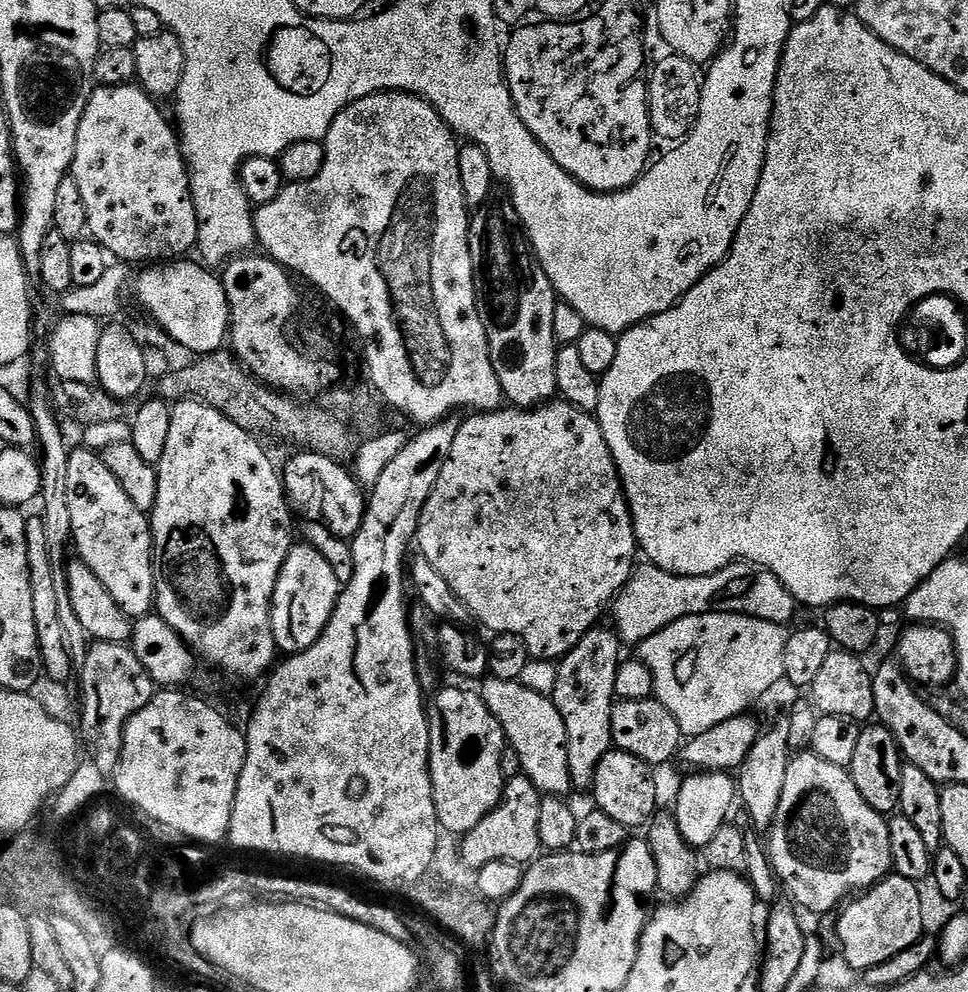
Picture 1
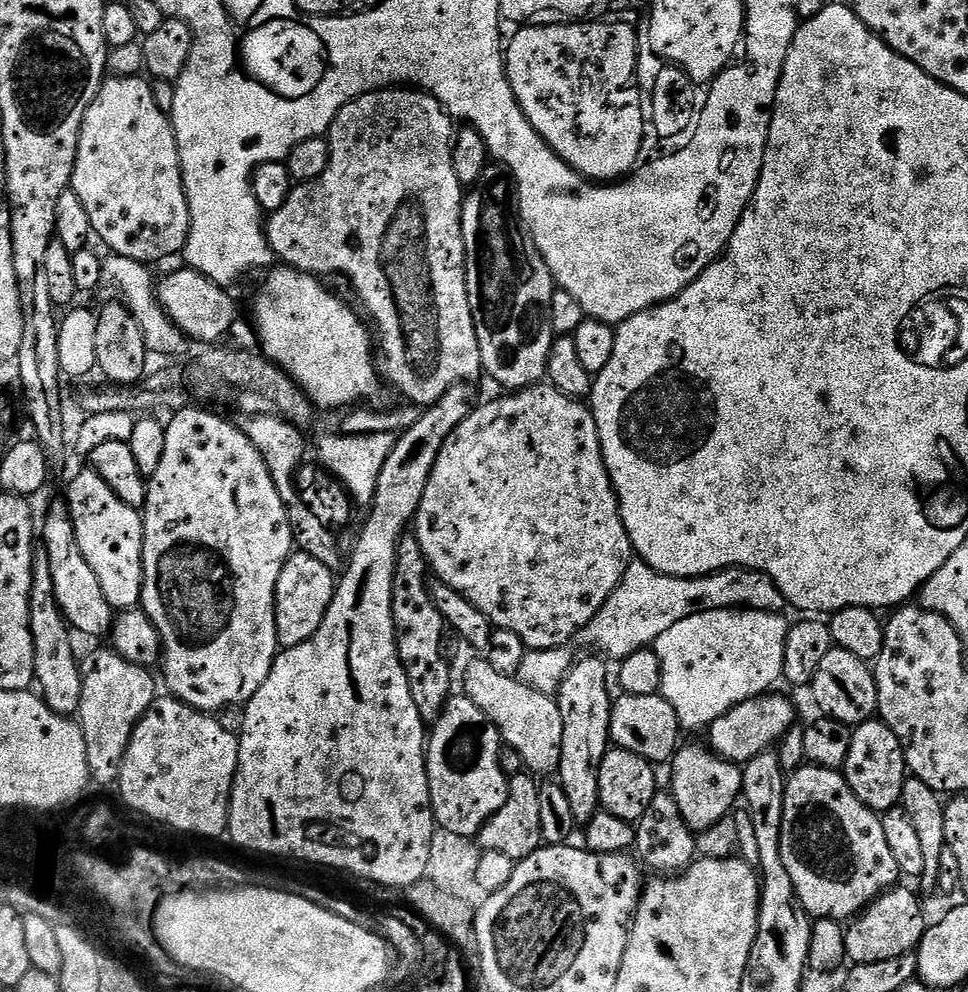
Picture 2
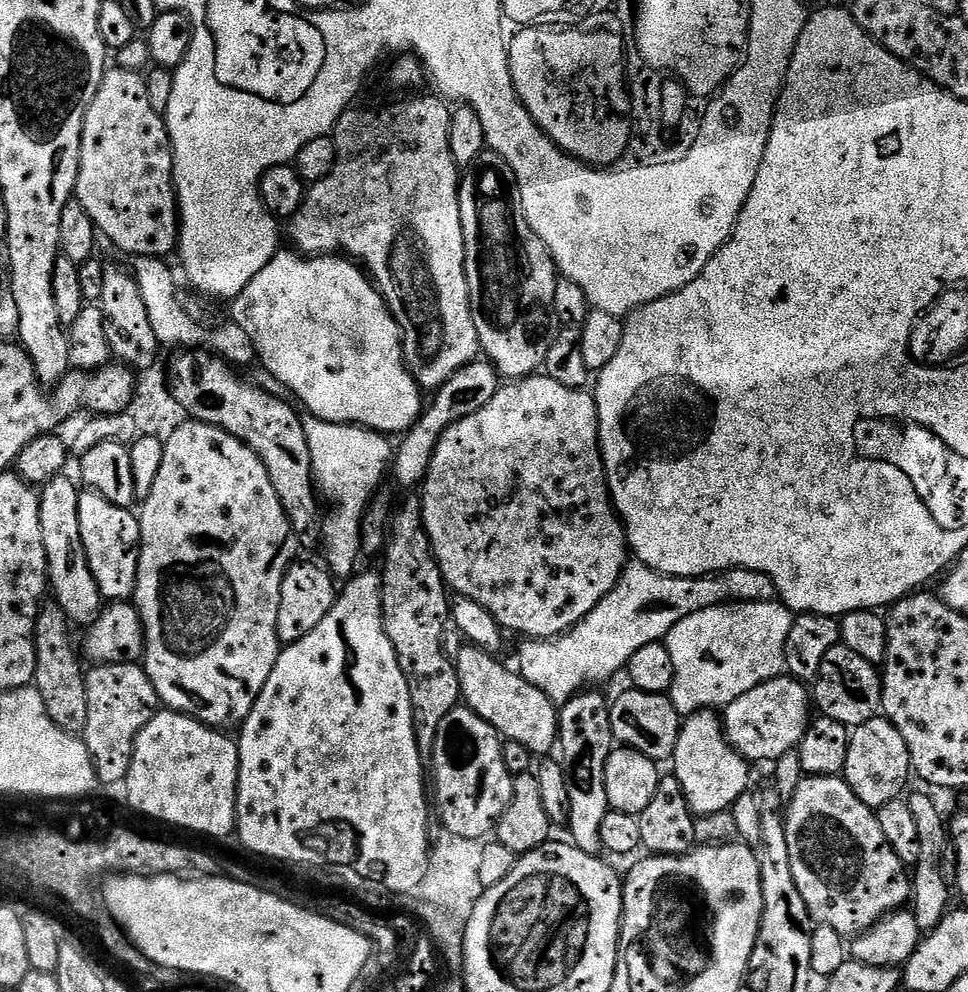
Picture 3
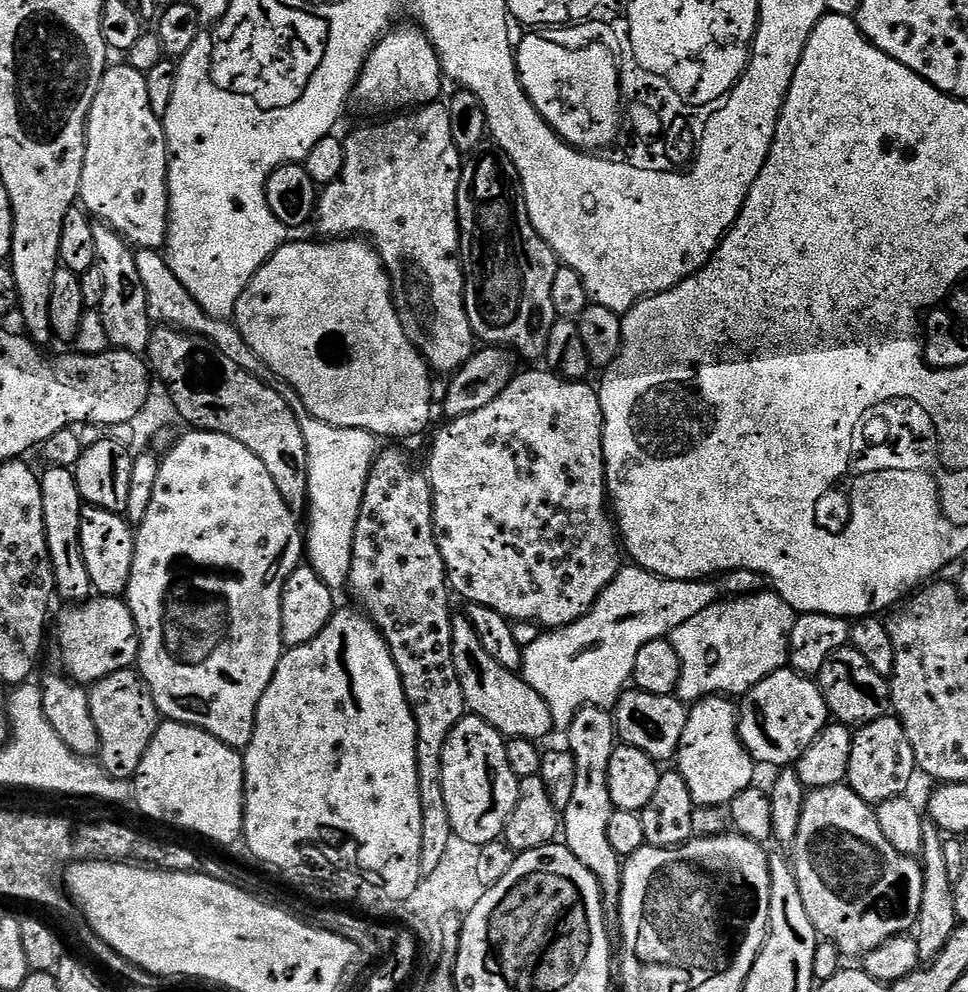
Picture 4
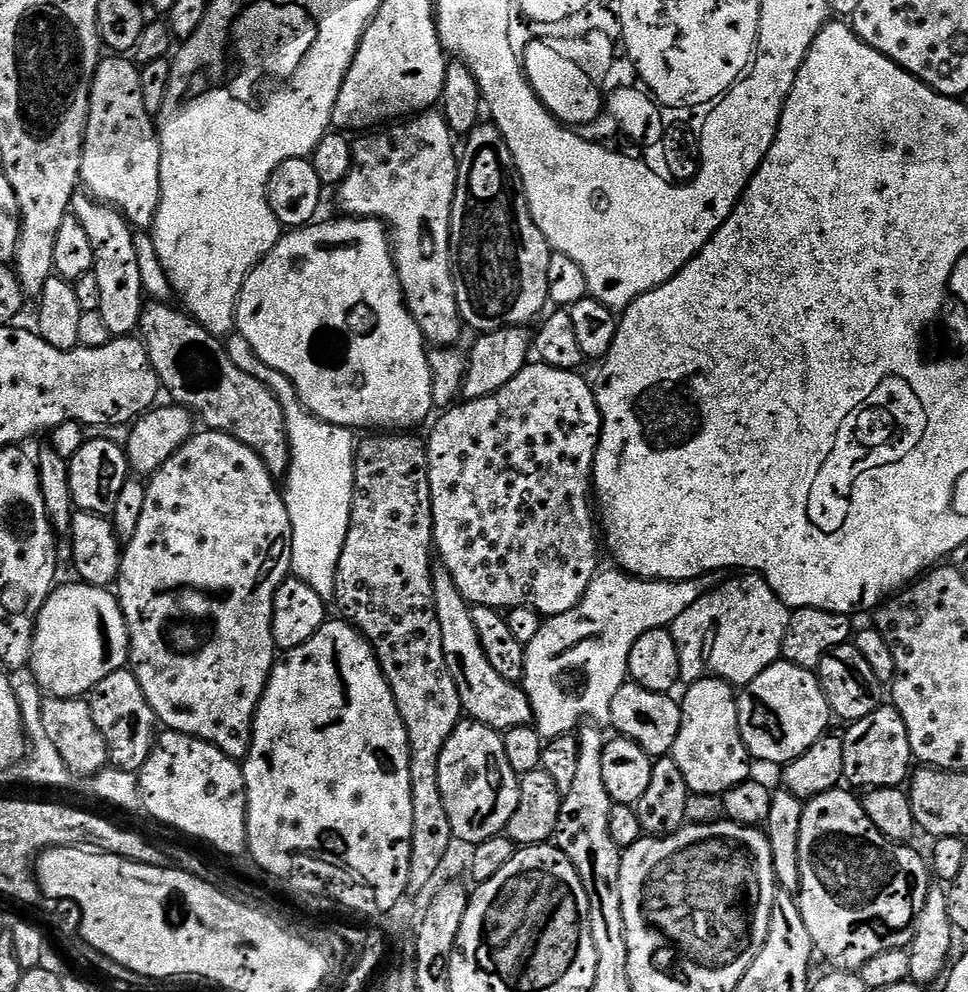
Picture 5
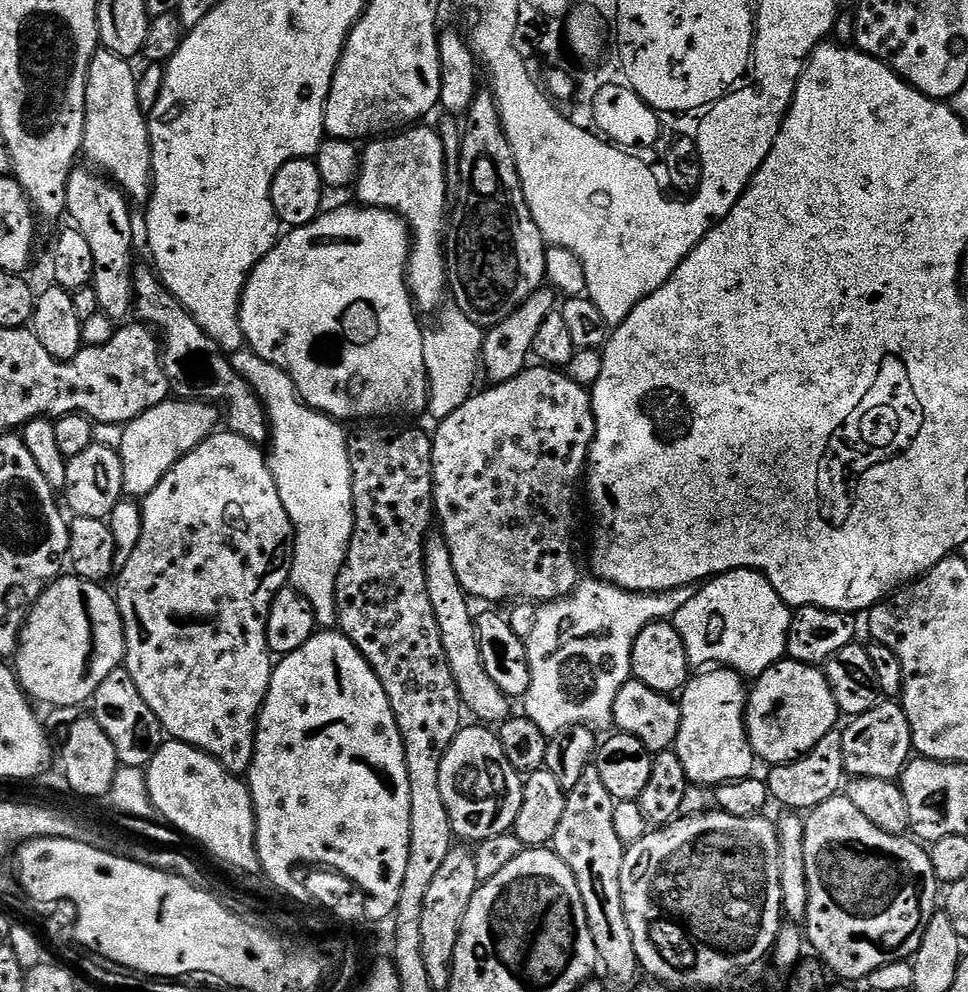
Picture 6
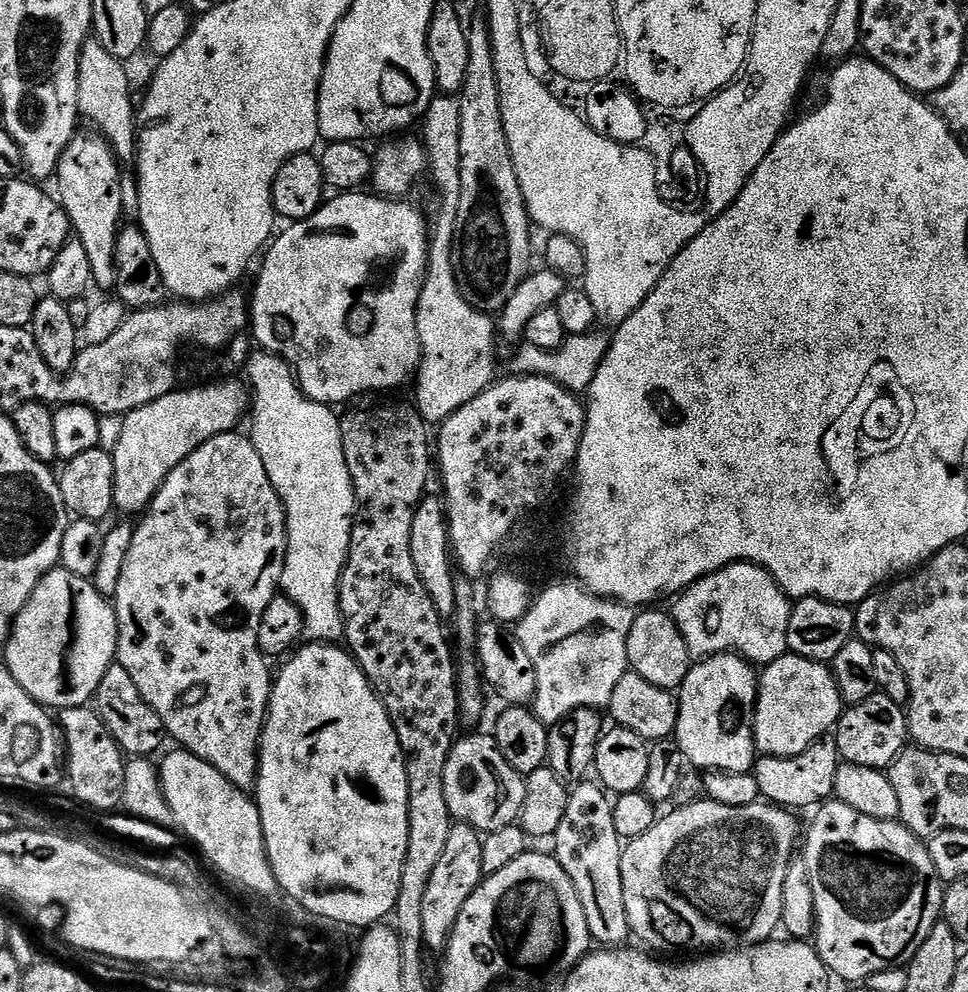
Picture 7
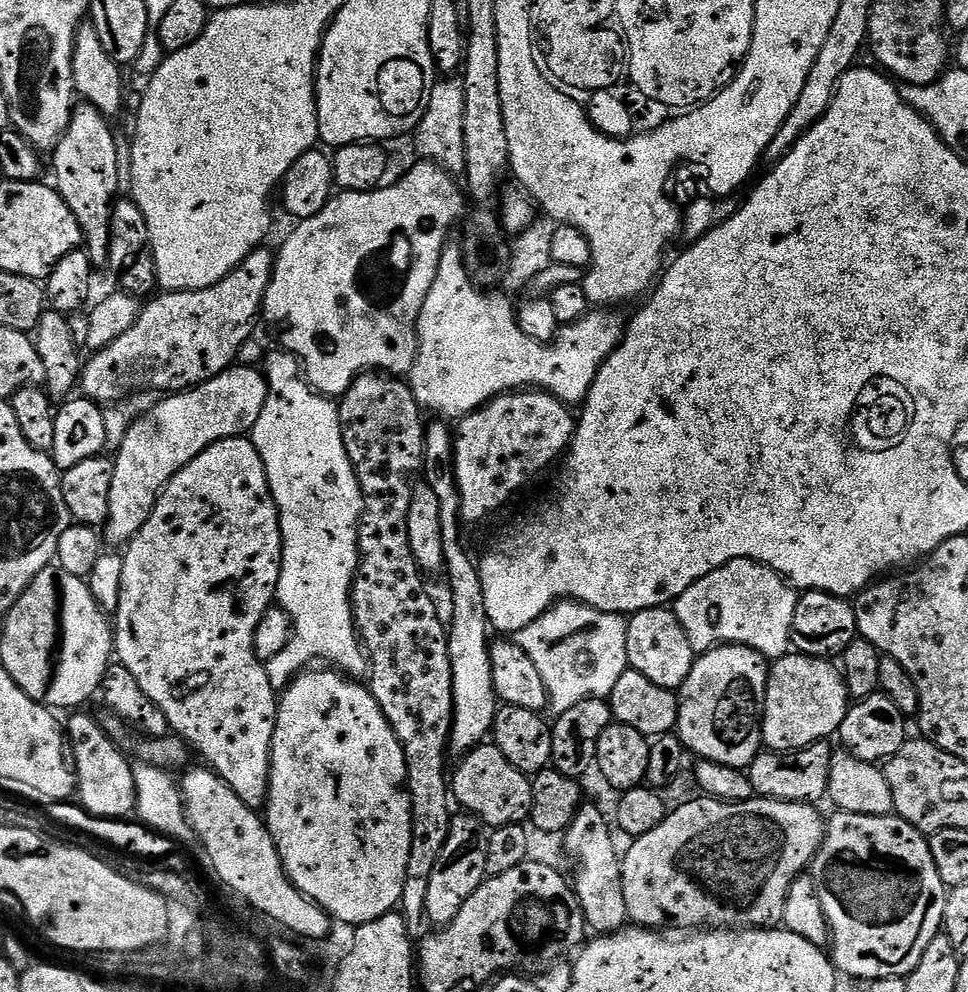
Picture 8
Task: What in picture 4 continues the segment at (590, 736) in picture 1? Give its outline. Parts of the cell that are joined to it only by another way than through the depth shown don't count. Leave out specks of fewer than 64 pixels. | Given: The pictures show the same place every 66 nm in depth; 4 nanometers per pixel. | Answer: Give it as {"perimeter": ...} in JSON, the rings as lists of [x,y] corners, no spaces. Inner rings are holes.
{"perimeter":[[[600,706],[579,708],[573,714],[571,722],[566,725],[566,732],[568,732],[566,748],[572,754],[576,773],[572,779],[570,802],[562,809],[562,840],[568,845],[574,858],[578,858],[578,862],[582,862],[582,866],[586,866],[586,870],[590,870],[590,874],[594,874],[594,878],[600,883],[600,897],[604,903],[605,921],[616,922],[620,918],[622,857],[614,850],[614,846],[610,846],[610,838],[606,838],[606,822],[614,810],[612,799],[608,793],[608,763],[613,748],[618,744],[613,713]]]}

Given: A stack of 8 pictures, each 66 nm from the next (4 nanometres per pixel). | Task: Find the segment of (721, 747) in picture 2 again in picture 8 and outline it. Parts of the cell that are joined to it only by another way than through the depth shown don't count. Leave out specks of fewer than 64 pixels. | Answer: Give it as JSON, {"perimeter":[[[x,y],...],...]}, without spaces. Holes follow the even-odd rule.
{"perimeter":[[[803,654],[781,656],[768,674],[768,703],[762,717],[762,740],[773,752],[794,752],[833,737],[850,707],[844,674],[831,659]]]}

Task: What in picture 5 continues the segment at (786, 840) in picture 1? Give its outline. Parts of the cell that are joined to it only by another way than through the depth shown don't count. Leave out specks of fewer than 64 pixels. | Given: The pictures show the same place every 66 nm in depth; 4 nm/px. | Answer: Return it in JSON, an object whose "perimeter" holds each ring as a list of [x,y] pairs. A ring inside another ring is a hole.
{"perimeter":[[[840,786],[834,787],[826,794],[818,794],[803,805],[804,813],[801,818],[801,833],[798,836],[798,858],[800,859],[798,903],[800,913],[802,914],[802,922],[806,922],[806,930],[810,930],[813,949],[819,955],[821,952],[832,963],[829,965],[833,969],[842,972],[859,973],[860,968],[866,966],[866,962],[870,962],[878,954],[898,952],[907,949],[911,945],[916,933],[916,923],[922,914],[922,906],[926,906],[926,898],[928,897],[928,889],[930,887],[930,881],[928,881],[928,868],[930,872],[930,864],[925,857],[924,861],[914,849],[908,848],[912,846],[909,846],[907,843],[887,840],[878,830],[878,826],[874,826],[874,822],[870,822],[861,797],[855,791],[847,790],[848,792],[843,792],[842,789],[843,787]]]}

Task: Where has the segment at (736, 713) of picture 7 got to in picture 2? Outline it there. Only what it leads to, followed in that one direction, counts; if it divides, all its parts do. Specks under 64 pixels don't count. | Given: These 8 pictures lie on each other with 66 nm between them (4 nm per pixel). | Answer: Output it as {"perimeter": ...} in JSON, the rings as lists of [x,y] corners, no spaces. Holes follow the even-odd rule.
{"perimeter":[[[703,743],[686,744],[670,761],[670,791],[678,802],[678,810],[682,810],[682,818],[692,827],[693,832],[699,834],[714,826],[714,822],[725,819],[737,807],[735,804],[741,799],[744,787],[744,773],[731,760],[717,756],[711,747]]]}

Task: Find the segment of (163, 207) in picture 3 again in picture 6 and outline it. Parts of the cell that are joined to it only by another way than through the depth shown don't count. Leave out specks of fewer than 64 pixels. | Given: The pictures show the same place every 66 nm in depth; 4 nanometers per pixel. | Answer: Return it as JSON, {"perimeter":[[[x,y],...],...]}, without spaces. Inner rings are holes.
{"perimeter":[[[98,50],[94,54],[94,58],[90,62],[88,77],[86,78],[86,114],[84,115],[84,146],[82,152],[85,157],[88,155],[89,161],[87,160],[87,163],[95,166],[103,175],[107,176],[128,197],[129,201],[136,203],[137,200],[140,203],[137,205],[144,206],[147,205],[152,195],[152,143],[148,133],[148,118],[145,109],[140,109],[140,92],[136,89],[136,72],[128,64],[131,63],[125,57],[107,50]]]}

